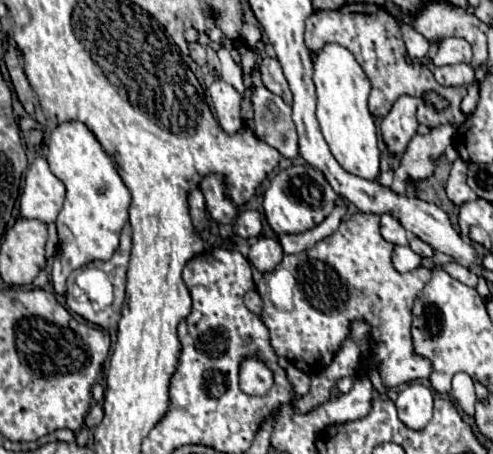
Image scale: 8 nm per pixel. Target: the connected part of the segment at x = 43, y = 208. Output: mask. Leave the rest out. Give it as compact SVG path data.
M38 157L26 173L20 197L20 213L26 219L52 223L64 201L64 183L50 171L44 157Z

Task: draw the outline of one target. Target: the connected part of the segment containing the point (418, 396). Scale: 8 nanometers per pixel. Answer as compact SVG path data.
M418 381L404 385L396 399L400 421L410 429L424 429L432 417L432 401L434 395L426 385Z

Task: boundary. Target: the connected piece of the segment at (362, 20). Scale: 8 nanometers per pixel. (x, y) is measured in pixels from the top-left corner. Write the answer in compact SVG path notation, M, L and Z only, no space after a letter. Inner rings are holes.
M346 3L344 7L340 7L336 11L316 11L308 17L308 23L306 23L306 43L308 43L310 51L322 49L324 43L338 43L356 57L356 61L362 65L364 73L368 75L368 79L372 83L370 113L376 117L386 117L390 107L394 105L394 101L400 95L410 95L410 97L420 99L418 121L422 125L428 125L434 129L444 123L454 123L458 127L464 121L464 115L460 113L460 101L466 95L466 87L464 85L460 85L460 87L438 85L432 71L426 65L418 63L418 61L406 63L404 43L400 37L398 23L384 7L366 5L366 3ZM428 91L434 91L440 97L444 97L448 101L448 107L436 109L434 105L430 105L424 99L424 95Z

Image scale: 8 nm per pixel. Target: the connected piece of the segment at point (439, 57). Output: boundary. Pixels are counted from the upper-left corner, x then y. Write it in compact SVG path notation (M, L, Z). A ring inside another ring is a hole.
M450 37L444 39L438 47L436 57L432 59L434 65L454 65L454 63L470 63L472 61L472 49L466 39Z

